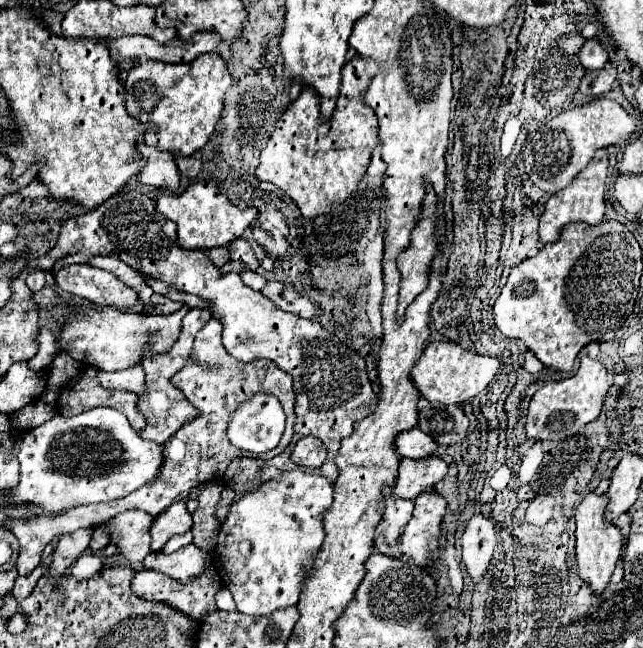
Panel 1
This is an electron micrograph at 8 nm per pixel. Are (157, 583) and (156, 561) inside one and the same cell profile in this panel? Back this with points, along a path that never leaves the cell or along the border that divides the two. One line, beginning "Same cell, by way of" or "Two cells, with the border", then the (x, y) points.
Two cells, with the border (146, 569), (162, 572), (180, 583), (189, 583), (193, 578), (198, 578), (206, 569), (214, 567)

